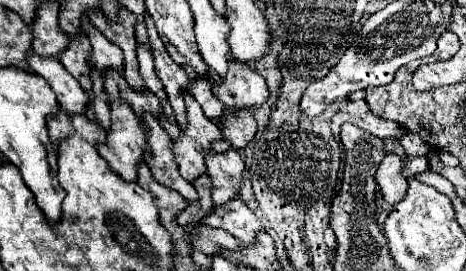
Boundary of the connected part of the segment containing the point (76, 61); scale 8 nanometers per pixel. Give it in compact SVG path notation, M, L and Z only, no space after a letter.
M70 37L70 49L66 49L66 53L62 53L60 63L64 65L66 71L72 73L72 77L78 79L78 83L84 87L84 91L88 95L92 95L92 79L90 79L88 57L90 57L88 39L86 41L78 41L76 37Z

